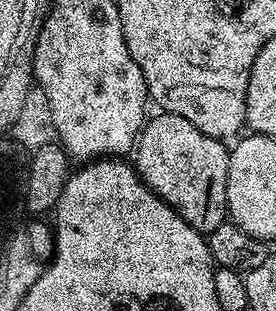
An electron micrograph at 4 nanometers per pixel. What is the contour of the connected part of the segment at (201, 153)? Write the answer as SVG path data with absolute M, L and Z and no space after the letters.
M158 113L158 116L147 118L141 135L132 152L132 166L146 183L146 188L163 199L188 225L197 231L209 233L215 231L227 218L226 210L226 178L228 177L228 161L230 153L227 144L220 139L208 137L208 133L200 133L192 121L184 121L184 117Z

